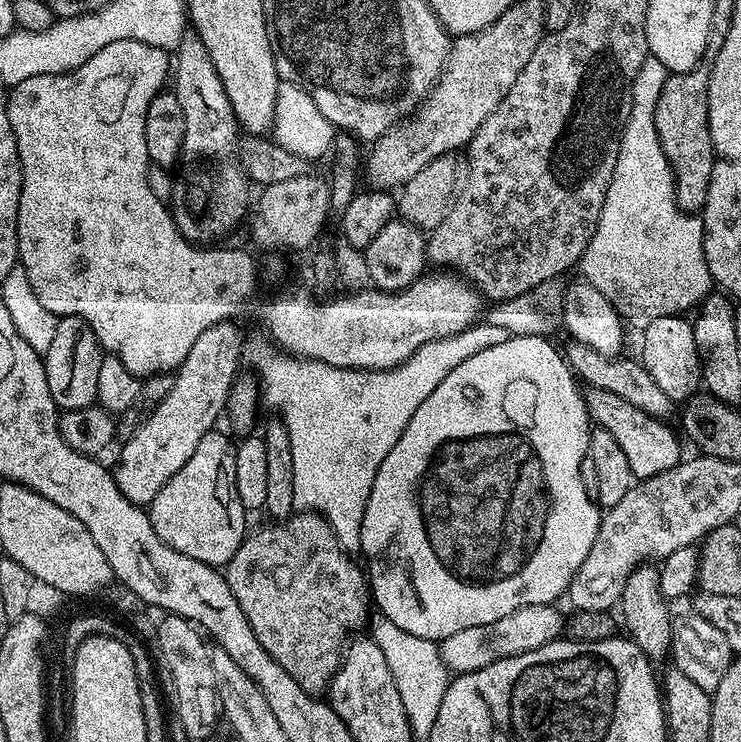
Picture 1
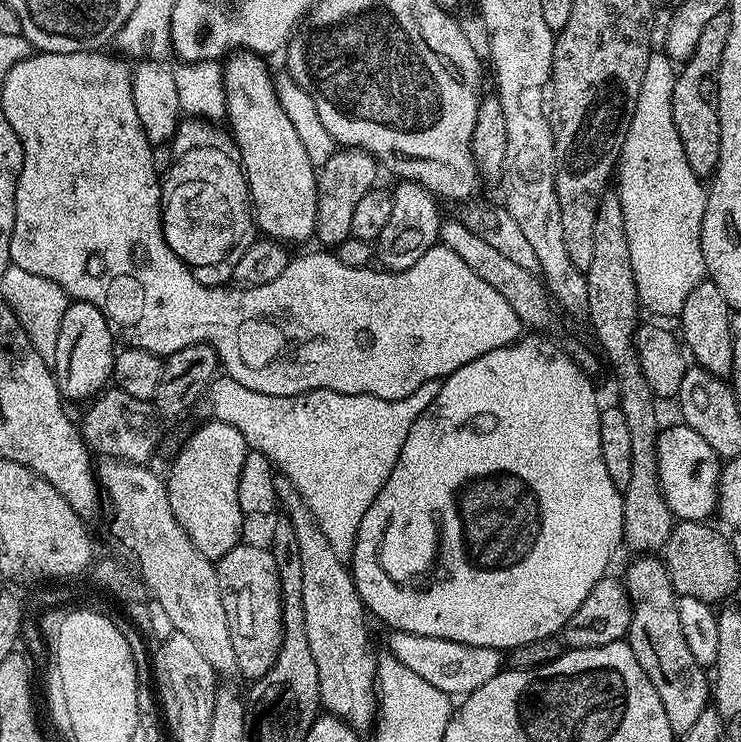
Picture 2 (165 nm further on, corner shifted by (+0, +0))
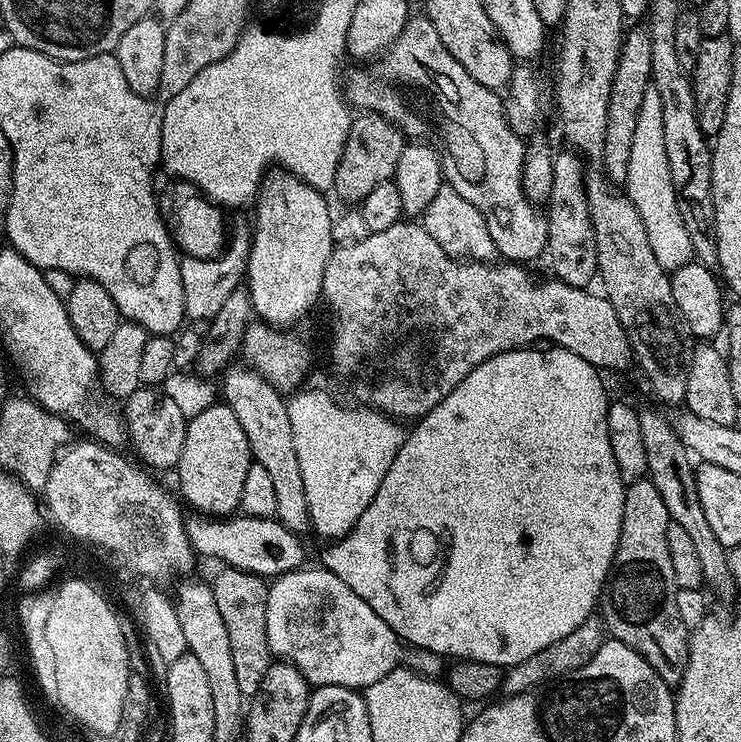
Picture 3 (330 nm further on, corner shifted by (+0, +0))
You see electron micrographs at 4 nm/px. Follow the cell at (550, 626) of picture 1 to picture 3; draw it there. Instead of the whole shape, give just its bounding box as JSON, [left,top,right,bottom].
[266,566,446,690]

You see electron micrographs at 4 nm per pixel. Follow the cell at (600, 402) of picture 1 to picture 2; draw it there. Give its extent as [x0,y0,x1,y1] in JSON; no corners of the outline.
[658,422,722,522]

